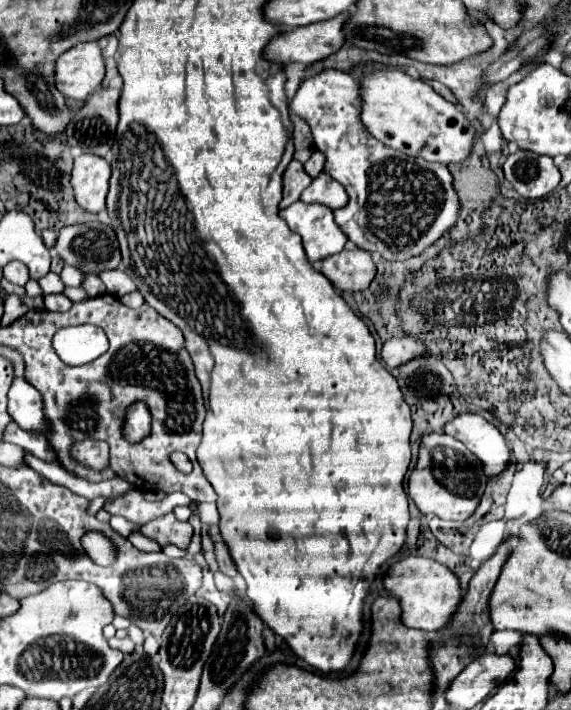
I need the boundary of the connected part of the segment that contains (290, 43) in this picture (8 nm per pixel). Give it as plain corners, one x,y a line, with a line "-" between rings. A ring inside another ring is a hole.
343,12
331,20
325,22
317,22
317,24
307,24
307,26
299,26
299,28
291,28
279,36
273,38
273,42
267,46
265,54
267,58
271,58
273,62
279,64
291,64
291,62
305,62
305,64
313,64
319,60
325,60
327,56
335,54
343,44
345,44
345,32
343,32
343,24
351,18
351,12

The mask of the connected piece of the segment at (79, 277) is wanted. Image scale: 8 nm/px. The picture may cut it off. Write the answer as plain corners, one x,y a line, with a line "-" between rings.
65,264
63,270
61,270
61,274
59,274
59,278
61,278
61,282
65,286
79,286
83,282
83,272
75,270
75,266
67,266

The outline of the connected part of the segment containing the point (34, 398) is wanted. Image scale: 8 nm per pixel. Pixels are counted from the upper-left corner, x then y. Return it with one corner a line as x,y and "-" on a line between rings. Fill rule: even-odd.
15,378
9,388
9,416
27,430
39,430
39,434
47,436
47,426
43,418
43,400
35,386
31,386
25,378

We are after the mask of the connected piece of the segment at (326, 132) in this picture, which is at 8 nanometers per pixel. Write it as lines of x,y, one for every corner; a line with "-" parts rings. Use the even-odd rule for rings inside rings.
325,68
313,74
301,82
299,90
289,102
289,108
311,126
315,148
327,158
325,172
339,180
349,194
349,204
335,210
335,220
353,244
369,252
423,252
441,234
455,226
459,198
453,190
453,178
447,166
439,162
425,162
423,158
411,158
373,138
359,122
359,88
349,74
337,68
-
415,238
421,238
421,248
415,246

